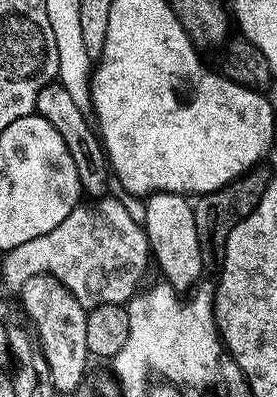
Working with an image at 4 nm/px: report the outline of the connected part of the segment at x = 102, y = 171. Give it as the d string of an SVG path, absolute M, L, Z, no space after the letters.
M56 81L45 86L37 98L36 114L40 118L46 119L49 127L55 129L55 133L59 137L63 137L65 150L71 153L75 173L79 173L79 185L82 192L89 199L108 196L111 168L109 156L105 153L105 144L101 142L101 136L95 130L90 116L79 105L75 105L74 99L67 94L67 89L63 89Z

